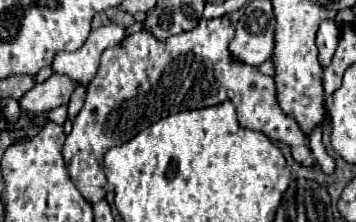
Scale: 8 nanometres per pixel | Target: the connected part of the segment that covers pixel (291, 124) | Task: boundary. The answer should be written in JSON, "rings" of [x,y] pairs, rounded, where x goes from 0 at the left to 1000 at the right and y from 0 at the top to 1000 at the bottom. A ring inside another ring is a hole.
{"rings":[[[624,72],[601,90],[567,81],[551,126],[455,189],[421,135],[393,135],[365,153],[331,207],[292,225],[281,306],[242,396],[242,459],[213,523],[174,676],[202,820],[253,919],[270,919],[298,883],[287,712],[315,658],[371,631],[393,586],[472,514],[612,477],[635,450],[663,477],[674,568],[725,586],[764,640],[815,658],[820,712],[837,739],[865,757],[888,748],[860,604],[781,468],[770,351],[742,342],[719,297],[663,270],[640,225],[652,171],[657,108]]]}

